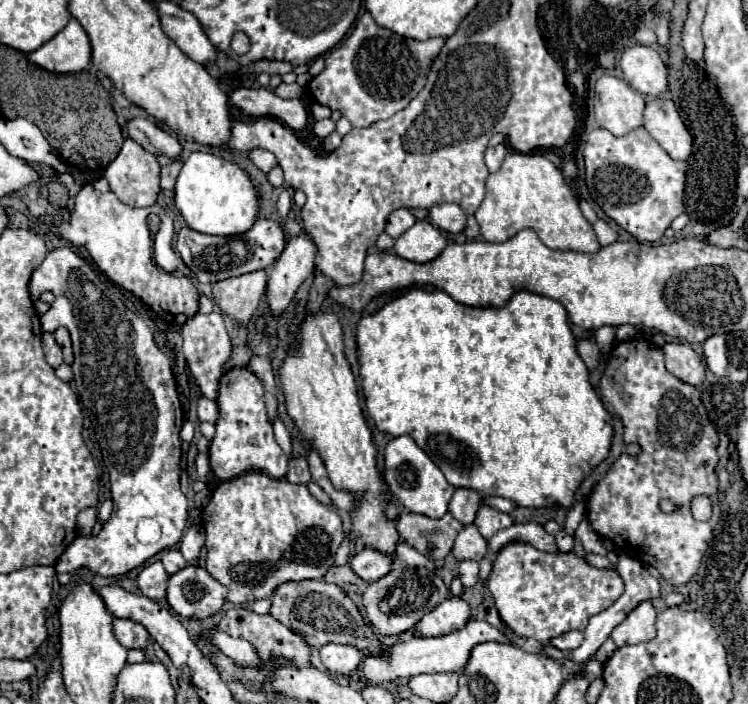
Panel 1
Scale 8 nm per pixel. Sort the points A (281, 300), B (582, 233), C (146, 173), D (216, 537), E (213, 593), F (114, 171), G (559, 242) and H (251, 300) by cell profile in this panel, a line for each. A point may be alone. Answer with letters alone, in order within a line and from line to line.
A
B G
C F
D
E
H

